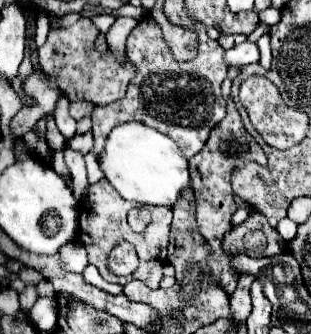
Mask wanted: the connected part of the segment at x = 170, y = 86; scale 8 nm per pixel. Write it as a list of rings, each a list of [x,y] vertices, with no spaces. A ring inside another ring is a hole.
[[[146,16],[130,32],[126,42],[126,56],[136,66],[136,76],[128,84],[128,92],[122,100],[116,100],[108,106],[96,106],[92,112],[92,134],[94,134],[94,154],[98,156],[104,150],[110,130],[118,124],[136,120],[150,128],[160,130],[170,136],[186,158],[192,158],[206,144],[210,130],[226,116],[226,100],[222,98],[220,84],[226,78],[228,66],[222,56],[224,50],[216,40],[210,40],[206,26],[198,20],[192,20],[192,28],[198,32],[200,50],[198,56],[190,62],[176,62],[162,40],[160,28],[156,22]]]

